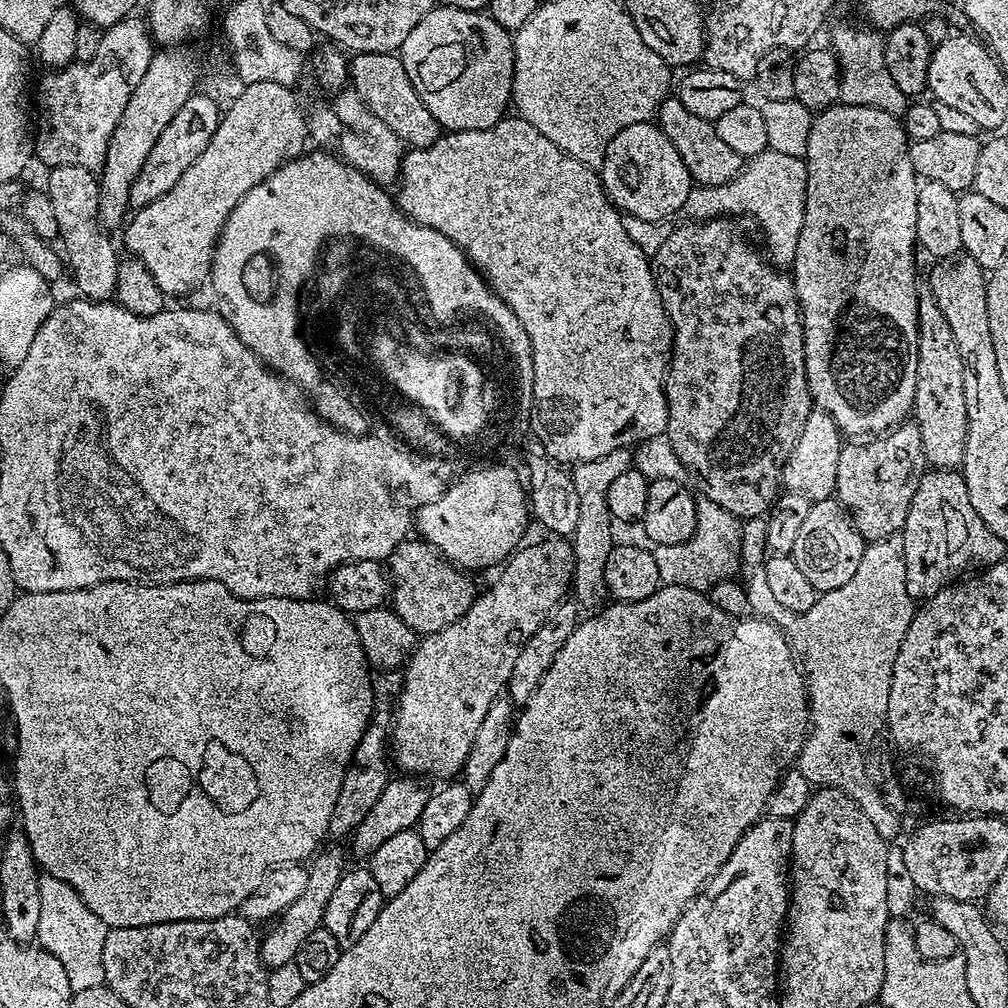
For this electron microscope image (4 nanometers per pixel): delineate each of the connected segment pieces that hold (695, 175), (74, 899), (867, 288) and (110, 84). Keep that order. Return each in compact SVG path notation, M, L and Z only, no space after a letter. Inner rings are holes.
M665 98L660 101L659 107L654 112L660 129L674 142L674 148L678 154L682 154L682 160L686 162L686 168L690 170L693 181L702 186L715 186L725 183L736 175L741 167L742 158L722 138L718 138L716 125L713 121L692 114L686 106L682 106L679 98Z
M54 875L40 877L42 886L42 918L38 933L39 947L53 952L66 966L73 992L81 992L104 984L102 970L102 946L106 946L109 927L83 901L83 898L67 883Z
M837 102L821 111L813 119L810 138L808 139L808 150L806 153L806 163L808 165L808 177L806 178L806 202L804 203L804 217L802 218L802 234L798 234L798 250L794 250L794 258L790 263L790 275L792 284L796 288L796 297L802 309L802 319L804 322L804 365L806 366L806 378L808 379L808 389L812 391L812 399L817 409L831 413L840 427L841 433L856 438L861 434L876 434L881 430L889 429L905 419L904 416L913 411L916 402L916 387L918 386L918 308L920 306L920 296L916 292L916 252L918 253L918 241L916 239L916 223L918 222L918 173L912 165L912 149L910 147L910 137L904 130L903 123L892 113L884 111L882 108L871 104L854 104L851 102Z
M129 14L124 19L119 20L116 24L112 24L109 28L104 29L104 37L98 45L98 54L94 54L94 58L89 60L77 59L71 64L65 65L64 68L58 68L49 71L48 76L44 76L40 80L40 85L34 88L34 152L38 157L44 160L52 160L51 162L75 162L77 164L87 164L89 166L100 166L104 163L104 155L108 149L110 138L114 134L114 126L118 126L118 118L122 116L122 110L126 108L126 102L130 100L130 94L134 92L134 86L138 86L139 79L142 74L146 74L146 66L150 66L150 58L154 51L154 41L152 33L148 26L147 19L136 17L136 14Z

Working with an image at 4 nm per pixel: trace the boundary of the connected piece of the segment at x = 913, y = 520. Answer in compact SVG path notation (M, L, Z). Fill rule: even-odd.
M936 466L925 471L914 493L914 502L910 502L910 514L906 514L902 535L906 578L917 593L931 594L953 583L958 574L971 569L968 567L975 560L980 566L987 566L1006 556L1005 537L999 536L980 517L963 475L948 466Z

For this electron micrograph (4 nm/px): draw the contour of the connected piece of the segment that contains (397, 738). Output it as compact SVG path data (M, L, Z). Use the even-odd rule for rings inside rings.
M543 535L537 540L529 539L521 543L499 569L500 577L485 592L483 589L460 617L437 632L425 635L408 657L403 669L404 685L396 700L396 716L394 712L390 720L390 756L395 767L396 764L400 767L401 773L452 778L463 769L478 725L486 710L490 710L490 702L497 700L505 689L522 646L530 634L538 630L550 610L565 597L572 583L571 539L567 536Z

